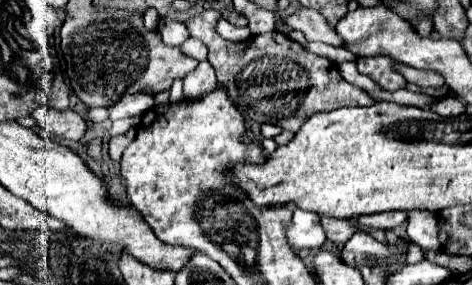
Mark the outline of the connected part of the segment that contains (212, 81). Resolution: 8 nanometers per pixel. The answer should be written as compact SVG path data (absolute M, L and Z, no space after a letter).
M199 62L193 74L189 74L183 80L183 90L187 100L197 100L203 98L205 94L213 92L217 88L217 78L213 72L213 66L209 62Z

